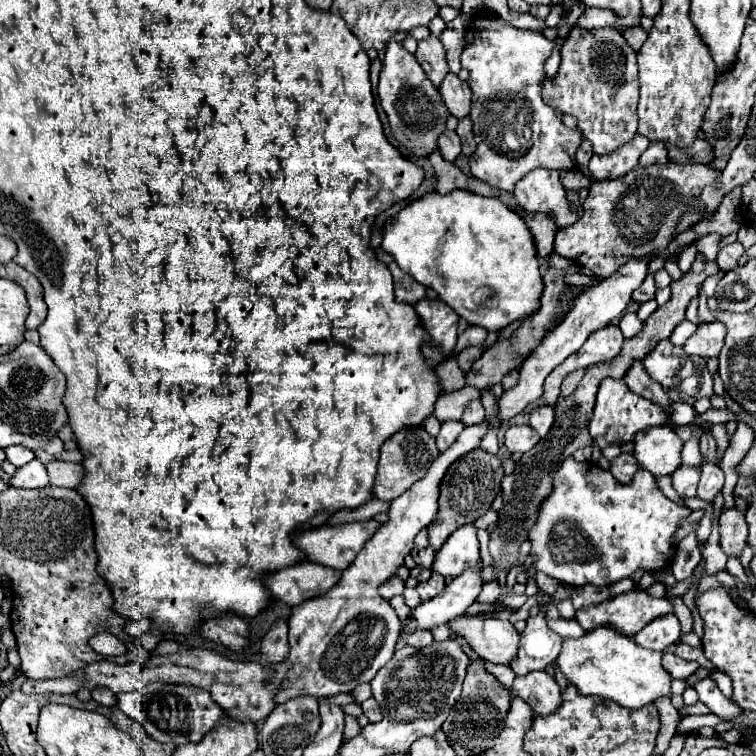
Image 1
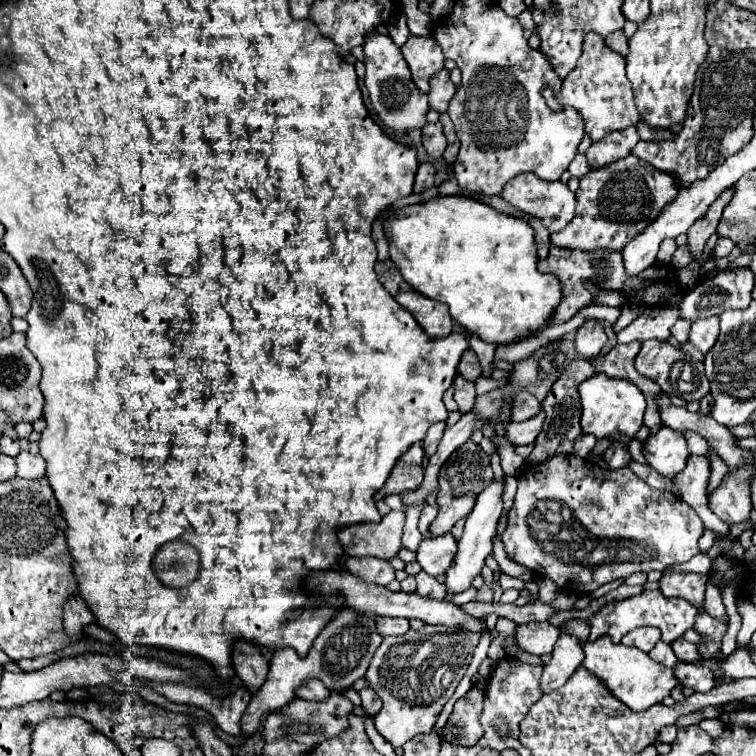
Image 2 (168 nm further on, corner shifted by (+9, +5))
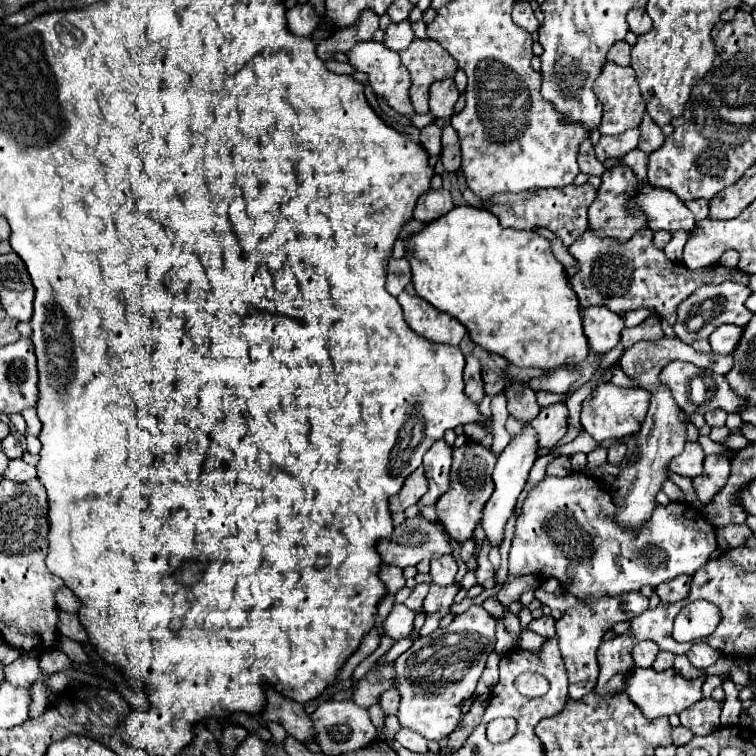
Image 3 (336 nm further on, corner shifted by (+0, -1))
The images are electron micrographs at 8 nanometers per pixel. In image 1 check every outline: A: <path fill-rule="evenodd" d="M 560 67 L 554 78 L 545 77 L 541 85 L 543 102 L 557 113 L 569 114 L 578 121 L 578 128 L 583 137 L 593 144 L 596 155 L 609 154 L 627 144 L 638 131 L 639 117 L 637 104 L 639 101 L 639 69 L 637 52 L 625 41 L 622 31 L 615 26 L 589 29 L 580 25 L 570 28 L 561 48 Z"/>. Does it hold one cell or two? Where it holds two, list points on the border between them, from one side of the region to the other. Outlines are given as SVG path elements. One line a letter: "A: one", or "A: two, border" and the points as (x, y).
A: one

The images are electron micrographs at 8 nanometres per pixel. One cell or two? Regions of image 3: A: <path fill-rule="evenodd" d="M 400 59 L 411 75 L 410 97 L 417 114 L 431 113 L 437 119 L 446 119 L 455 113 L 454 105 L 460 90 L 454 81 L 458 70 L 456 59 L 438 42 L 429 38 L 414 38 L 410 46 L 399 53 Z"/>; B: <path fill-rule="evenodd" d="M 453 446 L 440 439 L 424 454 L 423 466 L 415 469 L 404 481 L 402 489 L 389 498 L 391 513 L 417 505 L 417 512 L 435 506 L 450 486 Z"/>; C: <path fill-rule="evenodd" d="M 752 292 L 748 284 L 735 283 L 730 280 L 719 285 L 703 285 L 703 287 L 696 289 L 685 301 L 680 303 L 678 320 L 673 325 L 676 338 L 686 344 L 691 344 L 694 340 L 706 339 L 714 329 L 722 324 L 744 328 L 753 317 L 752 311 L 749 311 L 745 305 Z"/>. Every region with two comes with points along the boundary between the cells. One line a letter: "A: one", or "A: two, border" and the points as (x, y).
A: two, border (452, 78), (441, 78), (428, 89), (429, 111)
B: two, border (423, 465), (427, 490), (416, 502), (417, 504)
C: one

